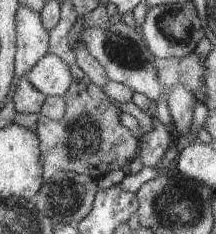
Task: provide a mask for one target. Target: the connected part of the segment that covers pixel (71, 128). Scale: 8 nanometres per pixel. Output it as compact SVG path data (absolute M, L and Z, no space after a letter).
M75 79L63 95L66 113L62 119L48 119L39 114L35 134L40 140L42 177L45 182L57 171L86 174L95 180L110 171L127 171L129 163L138 154L139 135L131 132L119 121L120 108L107 100L92 98L86 91L87 85Z

